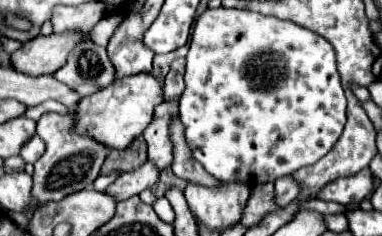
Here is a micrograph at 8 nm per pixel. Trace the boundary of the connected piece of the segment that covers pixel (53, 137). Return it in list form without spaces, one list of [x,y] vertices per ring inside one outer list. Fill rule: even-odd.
[[[72,111],[68,115],[48,113],[38,121],[36,135],[42,137],[42,141],[46,143],[46,153],[34,165],[32,199],[40,199],[40,203],[48,203],[50,199],[60,201],[66,195],[82,191],[86,185],[90,185],[100,175],[100,167],[106,155],[110,153],[110,149],[90,135],[76,133],[74,127],[76,127],[76,113]]]

